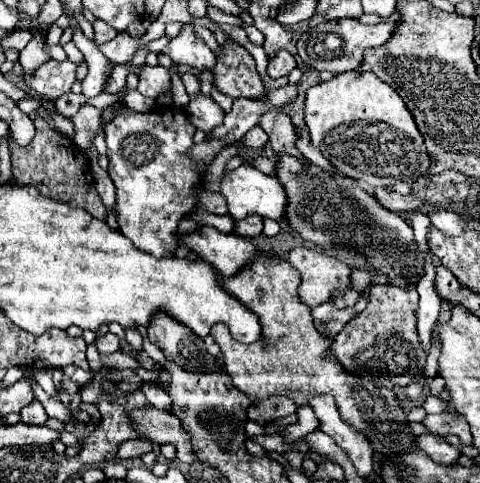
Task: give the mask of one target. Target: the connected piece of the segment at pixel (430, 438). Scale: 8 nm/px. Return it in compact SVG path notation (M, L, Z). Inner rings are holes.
M436 434L418 436L418 448L424 450L438 464L458 464L458 458L462 454L460 448L448 444L442 436Z

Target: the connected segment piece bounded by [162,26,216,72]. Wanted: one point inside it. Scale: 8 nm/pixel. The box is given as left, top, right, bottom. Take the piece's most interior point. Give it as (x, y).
(185, 50)

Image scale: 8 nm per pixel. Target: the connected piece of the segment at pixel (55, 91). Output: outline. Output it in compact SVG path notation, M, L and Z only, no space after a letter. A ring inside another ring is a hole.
M50 60L42 64L36 74L26 76L26 84L44 100L56 100L62 94L70 92L72 84L76 82L76 70L78 64L66 60L66 62L56 62Z

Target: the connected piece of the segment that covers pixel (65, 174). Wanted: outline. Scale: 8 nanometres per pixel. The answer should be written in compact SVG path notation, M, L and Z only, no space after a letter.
M36 118L34 126L36 126L36 136L28 146L18 146L12 138L8 138L12 154L12 174L16 178L16 184L18 186L32 184L40 190L40 194L48 198L66 202L70 206L82 206L94 218L106 220L106 206L102 204L102 198L96 190L86 154L68 136L50 128L44 118Z

